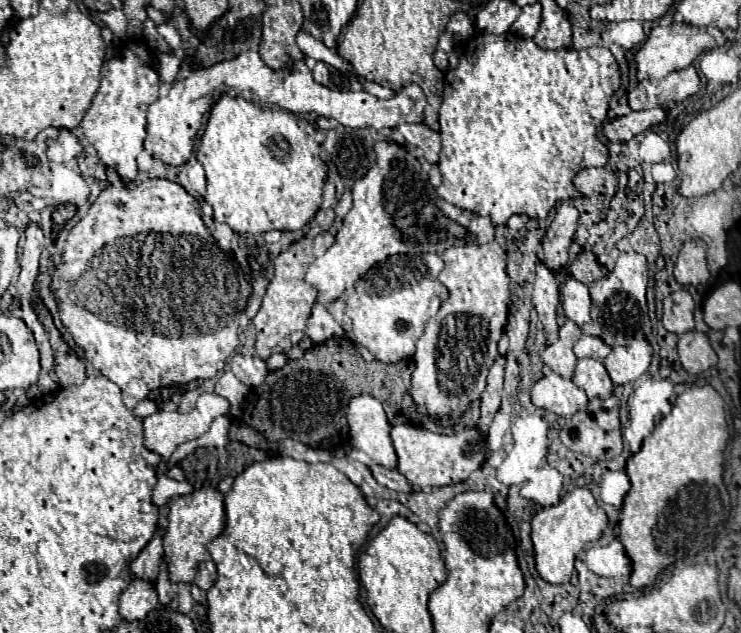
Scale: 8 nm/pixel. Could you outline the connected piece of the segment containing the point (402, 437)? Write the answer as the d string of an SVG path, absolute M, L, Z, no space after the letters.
M399 424L391 430L393 446L397 452L397 470L407 476L407 480L415 488L429 488L429 486L447 486L457 484L469 478L471 472L481 468L487 454L487 440L479 434L477 428L465 428L457 434L439 434L427 428Z

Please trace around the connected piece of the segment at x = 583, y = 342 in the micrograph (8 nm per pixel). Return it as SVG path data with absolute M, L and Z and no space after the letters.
M581 336L579 342L575 344L575 356L577 358L597 358L603 360L611 352L611 346L607 346L603 340L597 336Z

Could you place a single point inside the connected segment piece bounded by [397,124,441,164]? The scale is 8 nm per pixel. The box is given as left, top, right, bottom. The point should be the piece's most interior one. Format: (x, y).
(421, 136)

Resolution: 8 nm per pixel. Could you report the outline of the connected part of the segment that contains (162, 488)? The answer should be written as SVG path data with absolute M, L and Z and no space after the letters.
M159 476L159 482L153 490L153 502L157 506L163 506L169 498L179 496L179 490L181 490L181 496L183 496L183 494L191 494L194 488L189 482L177 482L177 480L171 480L169 476Z

